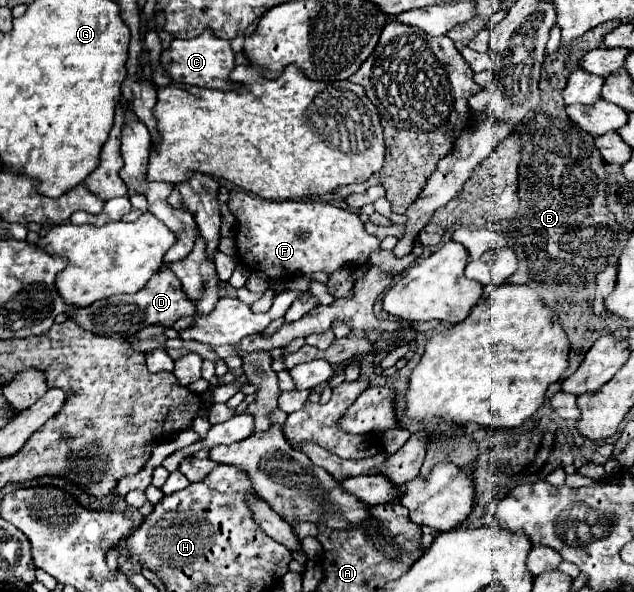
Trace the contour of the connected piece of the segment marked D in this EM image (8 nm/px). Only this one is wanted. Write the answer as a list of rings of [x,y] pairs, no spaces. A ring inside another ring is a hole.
[[[164,270],[164,272],[156,272],[148,284],[138,290],[136,294],[120,294],[120,296],[110,296],[104,300],[94,302],[92,306],[68,306],[66,314],[70,320],[74,320],[80,328],[98,334],[98,336],[110,336],[110,338],[128,338],[132,334],[136,334],[138,330],[142,330],[144,326],[150,324],[164,324],[164,326],[172,326],[178,318],[190,316],[194,314],[196,308],[194,304],[186,298],[186,294],[180,288],[180,280]]]

